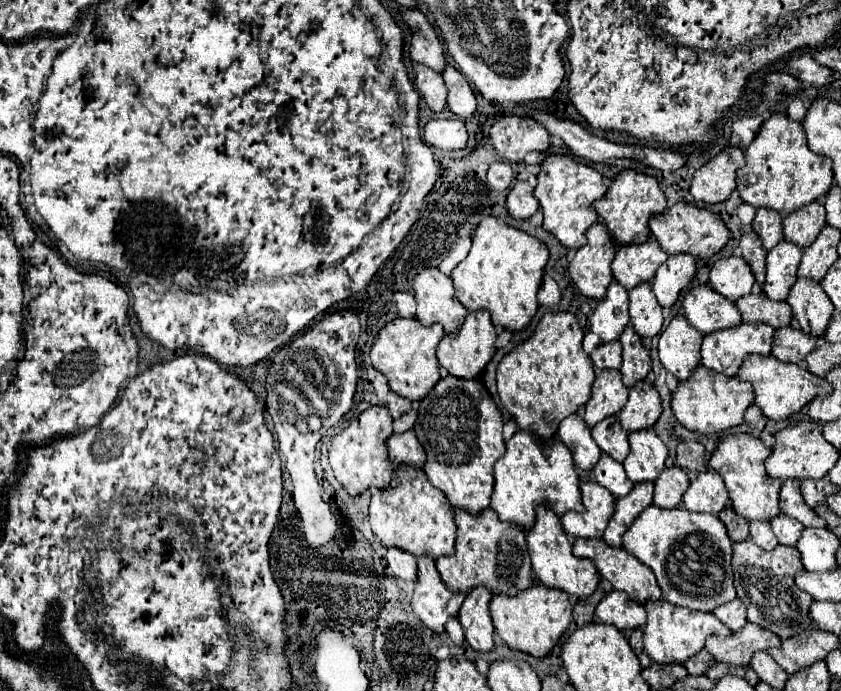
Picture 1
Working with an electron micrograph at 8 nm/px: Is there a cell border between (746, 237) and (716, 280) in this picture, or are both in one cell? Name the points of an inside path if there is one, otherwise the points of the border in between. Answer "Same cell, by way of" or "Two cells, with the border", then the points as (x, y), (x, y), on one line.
Two cells, with the border (736, 253), (738, 255), (743, 256), (743, 258), (749, 263), (749, 266), (751, 266), (751, 270), (755, 275), (756, 281)

